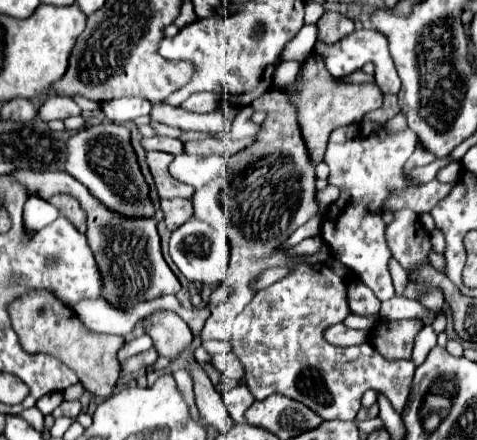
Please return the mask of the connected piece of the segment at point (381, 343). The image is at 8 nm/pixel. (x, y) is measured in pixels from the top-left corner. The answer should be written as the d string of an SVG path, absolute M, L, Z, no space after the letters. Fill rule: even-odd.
M377 321L369 331L369 343L387 359L411 359L415 337L423 321Z

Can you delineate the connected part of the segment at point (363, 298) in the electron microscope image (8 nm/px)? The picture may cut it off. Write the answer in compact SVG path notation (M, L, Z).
M359 279L347 281L347 295L349 295L349 307L353 313L357 315L377 315L379 313L379 307L381 307L379 299Z

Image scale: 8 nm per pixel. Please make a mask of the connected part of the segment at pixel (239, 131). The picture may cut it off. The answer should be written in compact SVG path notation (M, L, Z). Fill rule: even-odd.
M243 107L237 113L237 117L235 117L233 125L231 125L233 135L237 135L237 137L253 137L253 135L259 133L261 125L259 123L253 123L251 121L251 115L253 115L253 109L251 107Z

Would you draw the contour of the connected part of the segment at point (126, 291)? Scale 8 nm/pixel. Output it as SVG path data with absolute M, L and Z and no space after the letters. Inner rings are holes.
M17 169L13 171L13 175L31 191L31 195L37 195L41 199L49 199L55 193L71 193L75 199L79 199L81 207L87 213L85 235L103 275L103 297L111 301L115 307L133 307L139 301L155 299L167 293L177 293L181 289L177 277L173 275L173 271L161 255L161 243L153 219L127 219L119 217L117 213L111 213L69 173Z

